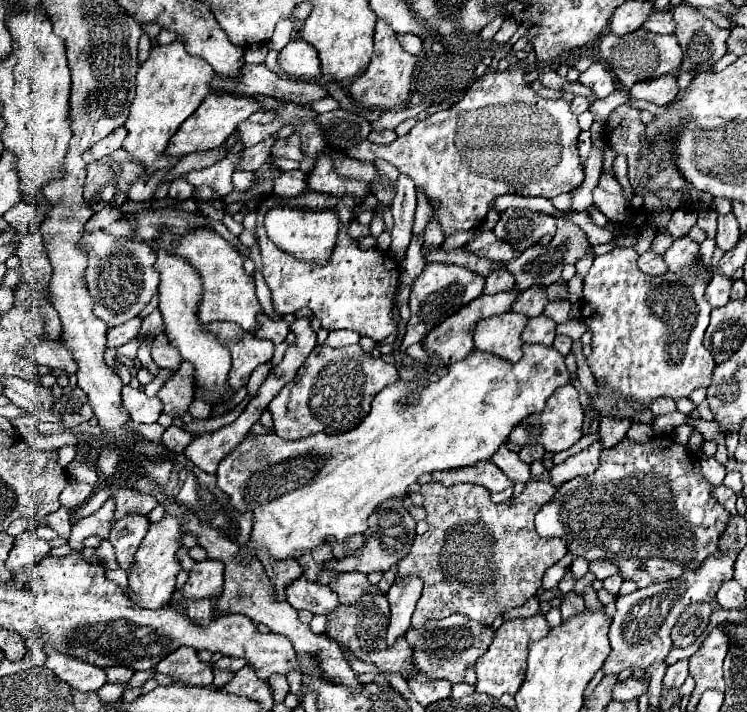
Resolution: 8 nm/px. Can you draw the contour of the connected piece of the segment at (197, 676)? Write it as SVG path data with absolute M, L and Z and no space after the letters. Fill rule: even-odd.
M181 647L179 651L167 655L167 659L157 665L157 673L169 675L183 685L193 687L207 687L213 683L213 667L203 663L191 647Z

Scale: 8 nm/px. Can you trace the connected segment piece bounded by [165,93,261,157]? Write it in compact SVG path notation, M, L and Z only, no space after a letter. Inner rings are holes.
M211 93L207 95L205 103L201 103L199 111L195 111L195 115L191 115L191 119L187 119L185 123L181 123L181 127L177 129L177 133L169 139L169 145L165 149L165 155L173 155L173 157L183 157L187 153L195 153L195 151L209 151L219 147L231 133L235 133L235 127L249 119L249 115L253 115L261 105L249 97L235 97L235 95L217 95Z

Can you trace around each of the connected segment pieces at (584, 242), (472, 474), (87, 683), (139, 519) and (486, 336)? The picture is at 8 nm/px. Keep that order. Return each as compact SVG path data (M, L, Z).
M557 219L557 233L555 233L555 237L551 239L551 243L547 247L538 249L538 244L532 245L527 251L521 253L519 259L513 259L511 263L505 263L505 267L515 277L515 283L517 283L519 291L529 289L531 285L549 287L551 283L555 283L561 277L563 269L559 269L559 267L563 267L567 263L575 265L587 253L591 253L591 243L589 243L585 231L579 225L575 225L575 223L567 221L567 219Z
M483 461L483 463L475 463L471 467L459 467L459 469L451 469L451 471L435 471L431 475L437 483L441 483L445 487L451 487L457 483L475 483L475 485L487 487L491 493L499 493L513 485L513 481L507 479L499 471L499 467L495 467L491 461Z
M46 645L47 660L45 666L49 668L61 681L69 683L71 689L77 691L97 691L107 683L105 669L99 669L91 663L81 663L81 659L57 653L51 646Z
M125 515L123 519L115 521L109 541L115 547L117 565L123 571L131 571L135 567L135 553L147 533L149 519L145 515Z
M503 313L477 323L473 331L475 349L493 353L501 359L517 363L521 359L521 331L527 325L527 317L519 313Z

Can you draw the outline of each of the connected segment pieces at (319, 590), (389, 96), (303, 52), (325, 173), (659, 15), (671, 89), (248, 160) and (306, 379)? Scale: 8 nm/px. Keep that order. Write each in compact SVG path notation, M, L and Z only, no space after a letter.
M299 577L293 583L289 583L285 593L287 593L287 601L297 611L307 609L311 613L327 615L327 611L339 605L339 599L335 599L335 593L327 585L311 583L305 577Z
M379 19L375 27L375 51L371 55L371 63L365 69L365 73L357 77L349 87L353 103L365 109L383 109L383 111L403 107L411 97L415 67L417 67L417 57L407 55L407 51L399 47L395 31L391 31L391 27L387 27L387 23Z
M303 39L289 41L287 47L281 49L279 65L287 75L303 79L315 79L321 75L317 51L309 43L303 43Z
M323 155L323 159L319 159L315 163L315 169L309 173L309 187L321 193L329 193L335 197L341 195L363 195L367 197L369 191L367 187L363 187L363 183L351 183L347 179L339 179L339 175L335 175L335 169L331 167L331 155Z
M655 11L651 19L643 25L643 29L655 31L655 33L675 33L675 21L671 11Z
M663 75L659 79L635 83L631 87L633 99L645 99L655 105L669 105L677 93L679 93L679 85L675 75Z
M271 135L265 141L261 141L261 143L253 145L253 147L247 147L243 151L243 157L241 157L241 161L237 163L235 169L237 171L257 171L263 163L271 161L271 147L273 147L273 143L275 143L275 137Z
M317 345L303 363L297 379L283 387L281 393L269 403L275 433L281 439L289 441L303 439L315 433L345 433L365 419L373 397L397 379L399 373L395 365L363 353L359 345L347 345L339 349Z

